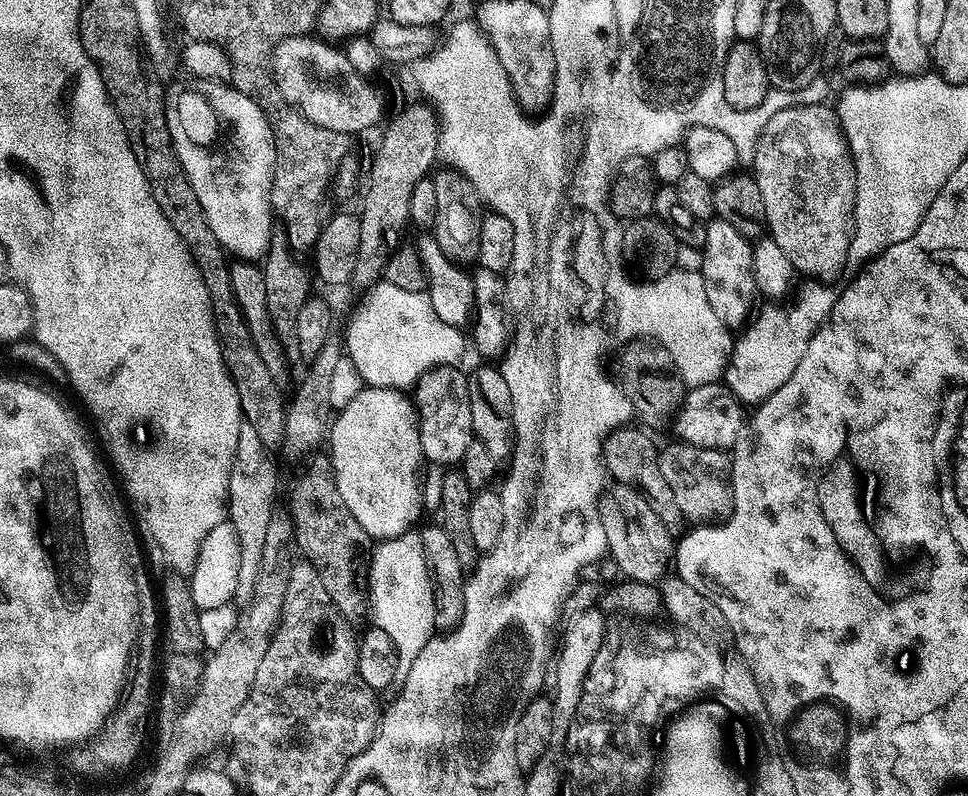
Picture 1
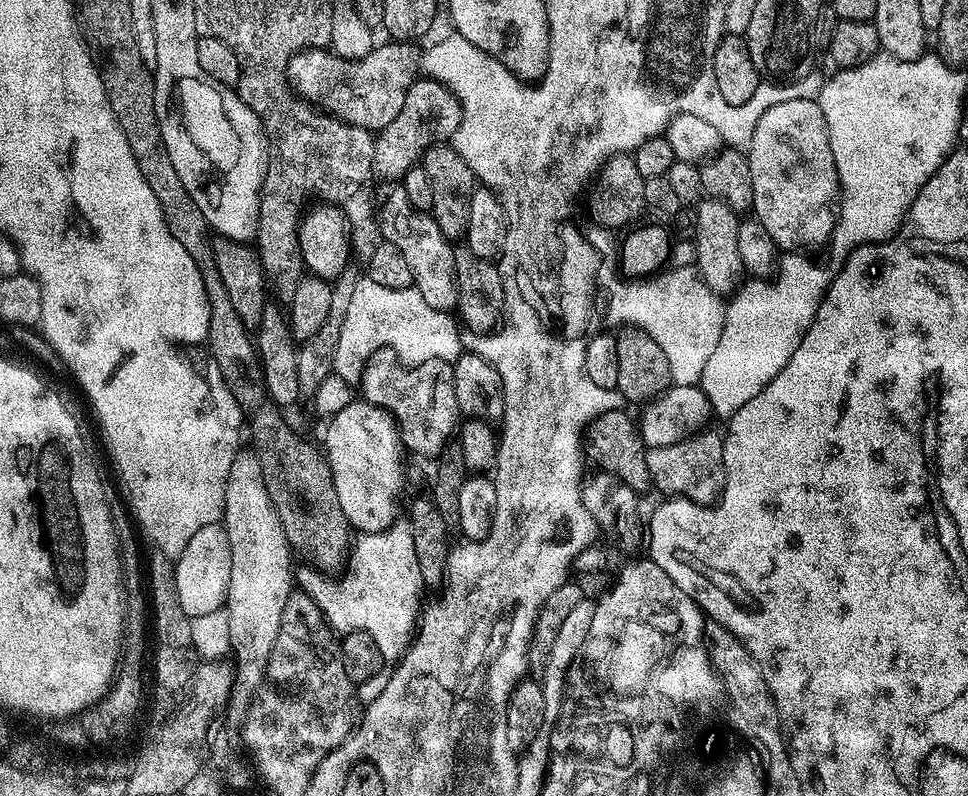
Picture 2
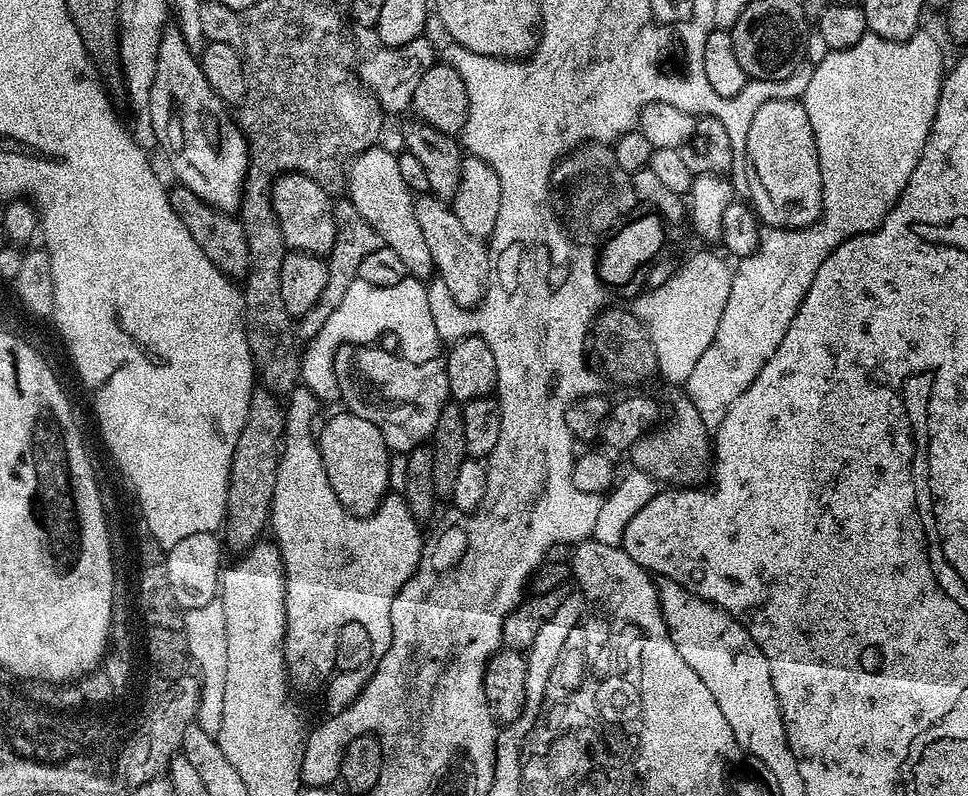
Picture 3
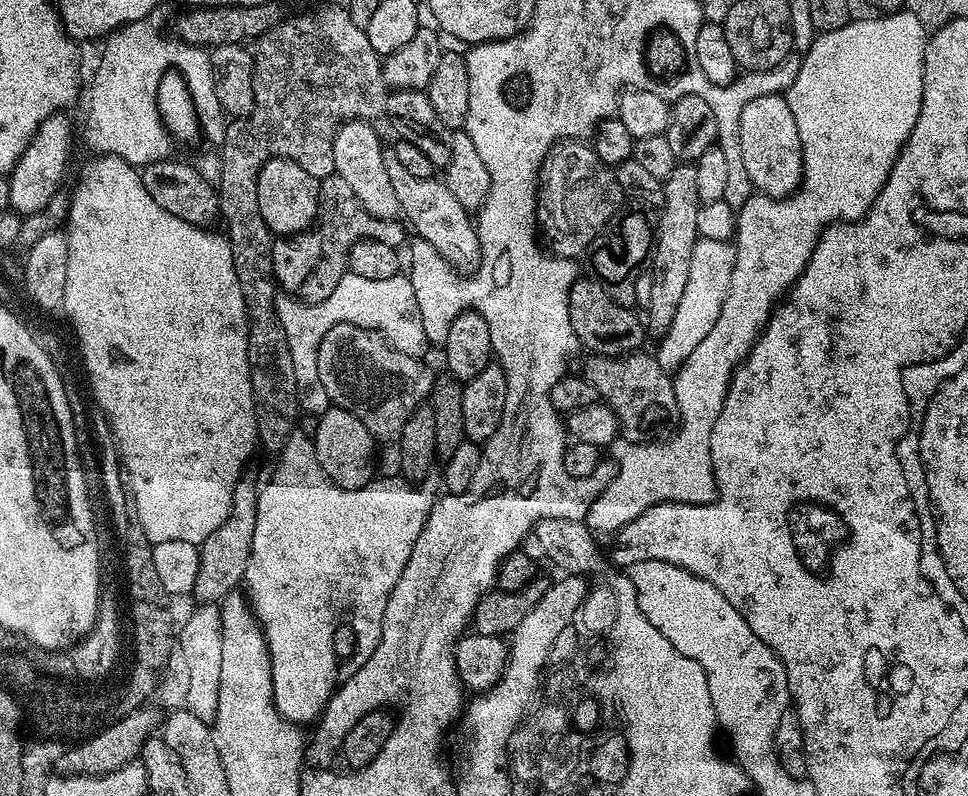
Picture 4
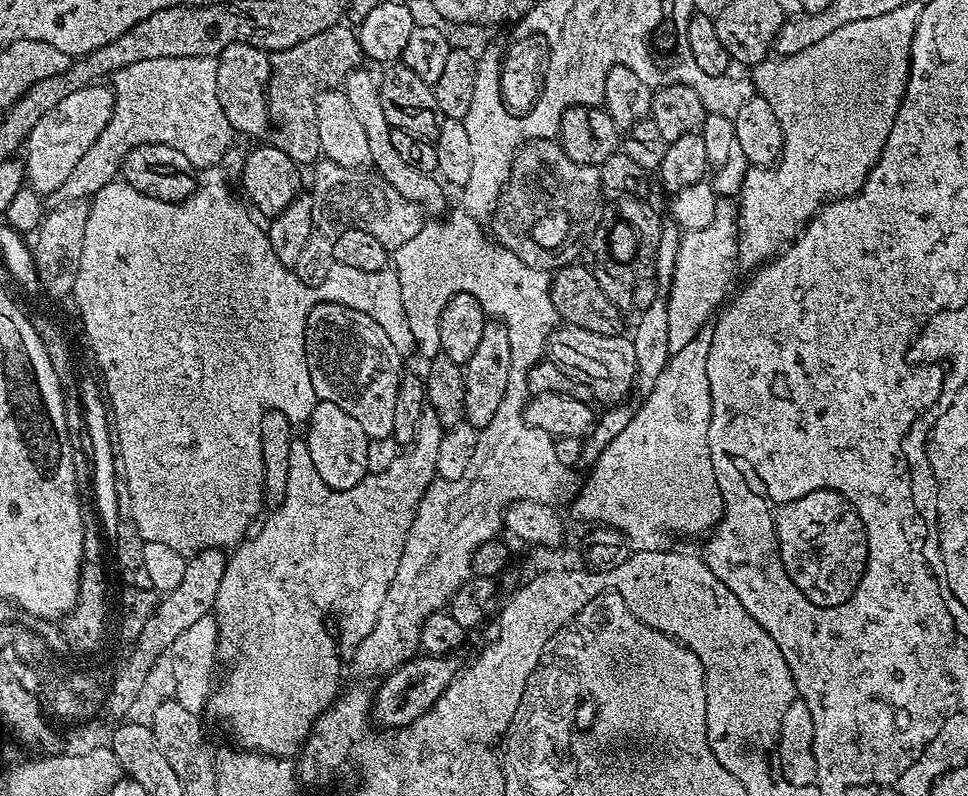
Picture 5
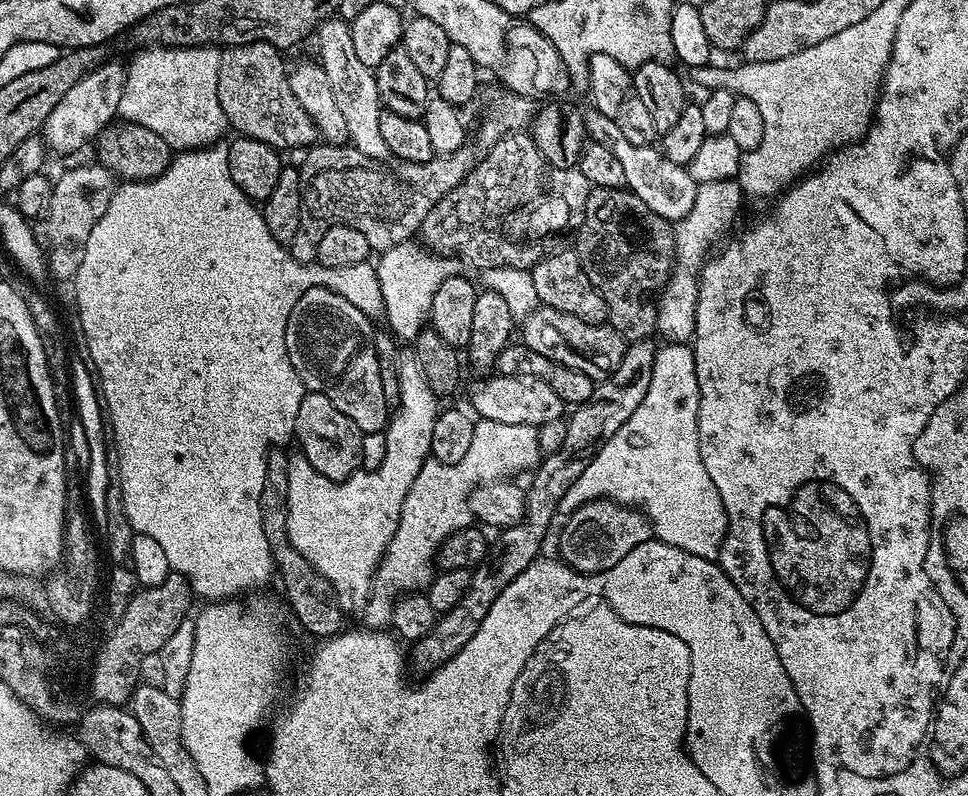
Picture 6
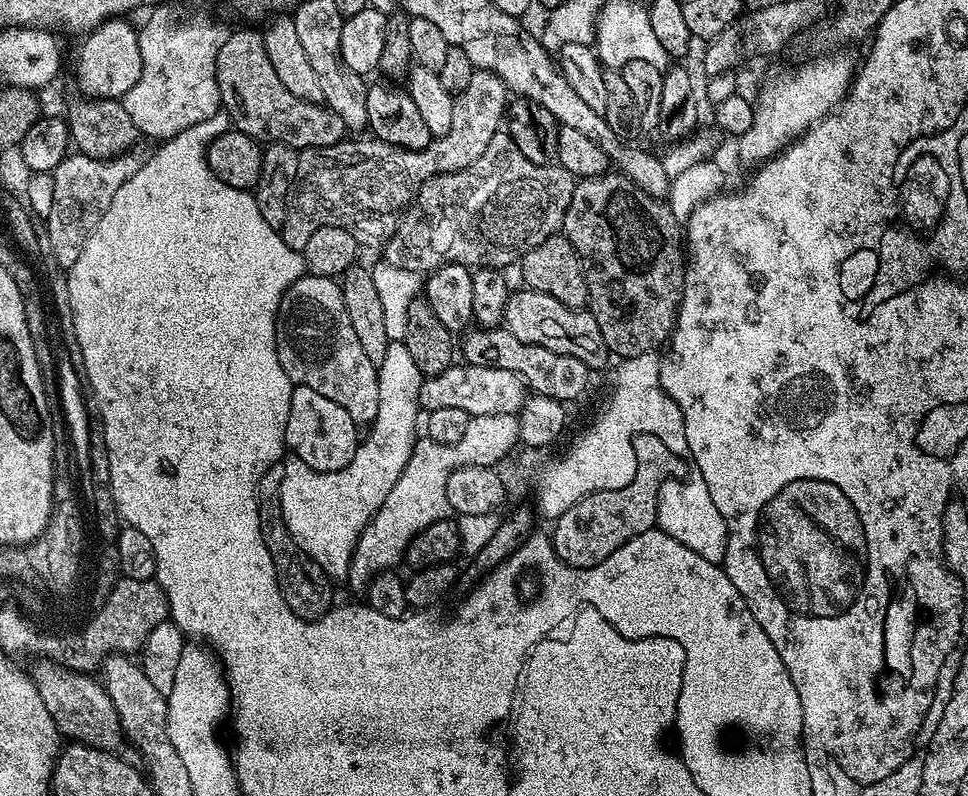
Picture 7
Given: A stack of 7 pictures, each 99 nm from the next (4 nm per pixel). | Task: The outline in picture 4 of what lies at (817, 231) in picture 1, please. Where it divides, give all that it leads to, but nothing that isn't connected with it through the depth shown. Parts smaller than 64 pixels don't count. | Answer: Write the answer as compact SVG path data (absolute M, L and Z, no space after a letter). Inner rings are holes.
M777 94L746 102L738 134L742 146L742 162L746 162L748 182L753 189L773 198L792 195L799 188L800 180L804 176L804 163L798 138L798 125L794 122L794 114L790 114L787 99Z

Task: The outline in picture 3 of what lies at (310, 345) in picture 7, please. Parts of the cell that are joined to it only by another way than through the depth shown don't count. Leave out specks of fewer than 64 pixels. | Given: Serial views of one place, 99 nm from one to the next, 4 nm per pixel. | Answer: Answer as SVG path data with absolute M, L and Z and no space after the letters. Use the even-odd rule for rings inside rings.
M345 346L336 354L336 387L343 407L357 416L374 422L386 442L389 453L407 454L421 447L438 426L439 415L449 403L448 375L439 359L410 362L399 355L391 356L380 346Z

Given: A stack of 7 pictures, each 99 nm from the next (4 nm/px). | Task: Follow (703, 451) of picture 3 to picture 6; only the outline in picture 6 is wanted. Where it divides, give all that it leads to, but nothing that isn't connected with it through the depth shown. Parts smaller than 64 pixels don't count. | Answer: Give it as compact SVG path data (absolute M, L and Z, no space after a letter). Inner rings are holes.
M538 306L529 316L523 317L522 332L523 328L522 344L527 351L537 352L548 360L555 360L557 364L578 370L594 382L606 379L624 357L624 336L618 334L618 330L614 330L607 322L587 324L582 322L582 318L574 318L574 314Z

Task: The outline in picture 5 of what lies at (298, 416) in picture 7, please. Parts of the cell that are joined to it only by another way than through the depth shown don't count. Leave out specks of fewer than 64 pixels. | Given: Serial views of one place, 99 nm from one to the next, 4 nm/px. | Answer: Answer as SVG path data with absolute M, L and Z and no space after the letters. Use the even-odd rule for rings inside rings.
M329 400L319 401L314 406L312 417L308 419L306 431L308 431L306 439L310 458L318 470L318 478L322 478L326 486L339 492L345 492L358 486L358 482L362 482L365 476L369 475L368 447L370 447L370 441L368 435L364 433L362 426L358 426L355 418L350 418L350 414L346 414L346 410L334 406L334 402Z

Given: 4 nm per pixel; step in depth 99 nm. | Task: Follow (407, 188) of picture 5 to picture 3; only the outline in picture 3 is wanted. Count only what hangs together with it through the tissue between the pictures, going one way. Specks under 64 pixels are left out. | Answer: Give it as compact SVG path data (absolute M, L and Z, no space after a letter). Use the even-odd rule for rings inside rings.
M431 194L415 197L416 217L426 237L426 246L430 246L432 267L438 273L438 279L450 290L450 298L460 308L475 308L488 294L488 282L492 278L492 258L490 248L485 241L474 238L462 227L462 222L452 213L445 201Z

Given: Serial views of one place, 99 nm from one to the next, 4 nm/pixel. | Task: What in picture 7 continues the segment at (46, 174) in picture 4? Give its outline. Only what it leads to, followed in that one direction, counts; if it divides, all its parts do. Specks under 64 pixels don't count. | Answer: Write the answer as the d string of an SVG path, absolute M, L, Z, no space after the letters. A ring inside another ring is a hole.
M113 18L102 22L97 28L83 37L84 45L80 48L80 61L76 64L76 78L85 97L98 100L120 100L128 93L130 86L138 82L142 74L142 54L140 53L140 38L135 27L127 24L127 19Z

